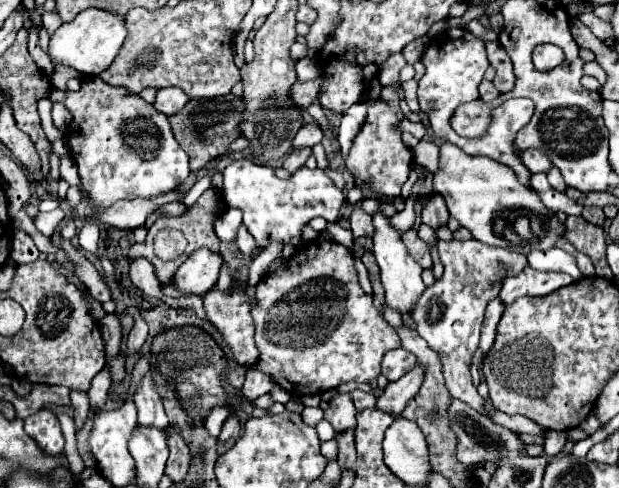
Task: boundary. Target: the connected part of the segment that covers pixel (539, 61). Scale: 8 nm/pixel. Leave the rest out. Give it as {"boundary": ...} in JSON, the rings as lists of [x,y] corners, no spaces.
{"boundary":[[[550,43],[546,45],[538,45],[534,49],[534,55],[532,55],[532,61],[534,61],[534,67],[536,69],[554,69],[556,65],[562,63],[562,49],[560,47],[554,47]]]}

